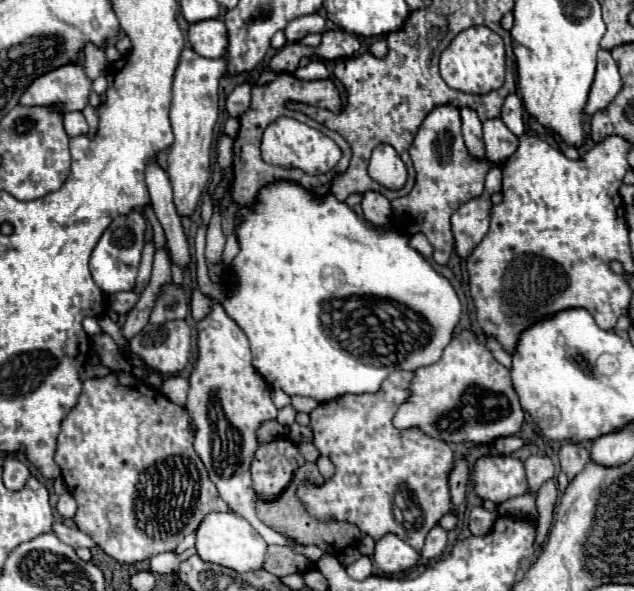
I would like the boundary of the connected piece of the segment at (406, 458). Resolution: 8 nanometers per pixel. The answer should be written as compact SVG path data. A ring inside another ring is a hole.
M398 369L388 375L374 395L342 395L328 403L322 403L310 413L310 427L314 431L314 445L320 455L328 455L336 467L332 479L322 485L314 485L312 481L302 481L296 489L296 497L308 511L308 515L316 519L340 519L358 525L362 533L380 539L386 533L394 533L406 543L410 543L418 553L424 547L424 539L428 531L438 525L438 521L452 509L450 491L448 491L448 471L454 463L452 449L430 435L426 435L418 427L396 429L392 425L392 417L398 407L410 397L410 383L414 379L414 371Z

